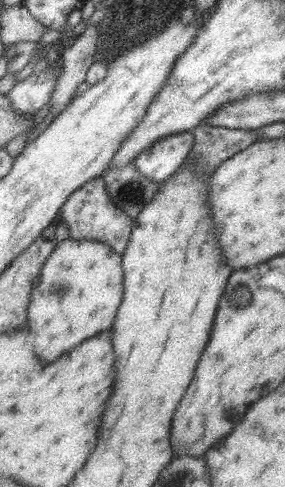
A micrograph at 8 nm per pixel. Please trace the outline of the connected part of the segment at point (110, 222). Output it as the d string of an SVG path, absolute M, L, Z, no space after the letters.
M100 176L88 180L76 188L60 207L58 220L68 226L68 236L73 240L92 240L112 249L116 254L122 254L127 246L132 230L133 219L126 216L120 208L116 208L106 192L103 179Z

